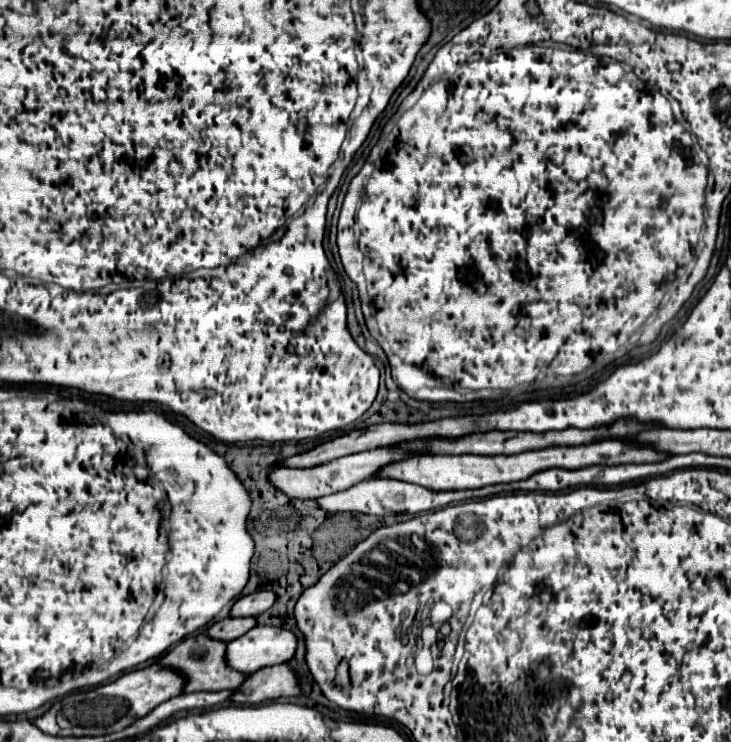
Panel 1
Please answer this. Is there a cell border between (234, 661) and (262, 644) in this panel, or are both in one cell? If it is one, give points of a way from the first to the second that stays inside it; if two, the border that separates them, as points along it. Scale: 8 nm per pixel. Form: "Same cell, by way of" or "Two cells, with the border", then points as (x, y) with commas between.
Same cell, by way of (247, 652)

